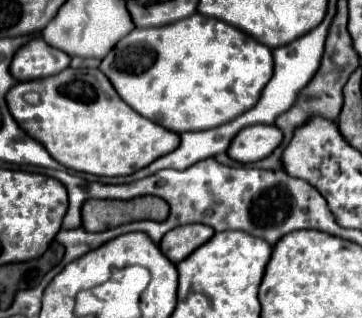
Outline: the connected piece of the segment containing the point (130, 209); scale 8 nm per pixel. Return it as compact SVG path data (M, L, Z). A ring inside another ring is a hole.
M135 197L131 201L113 199L89 199L83 205L83 229L99 233L105 229L119 227L131 221L165 221L169 217L169 205L161 197Z

